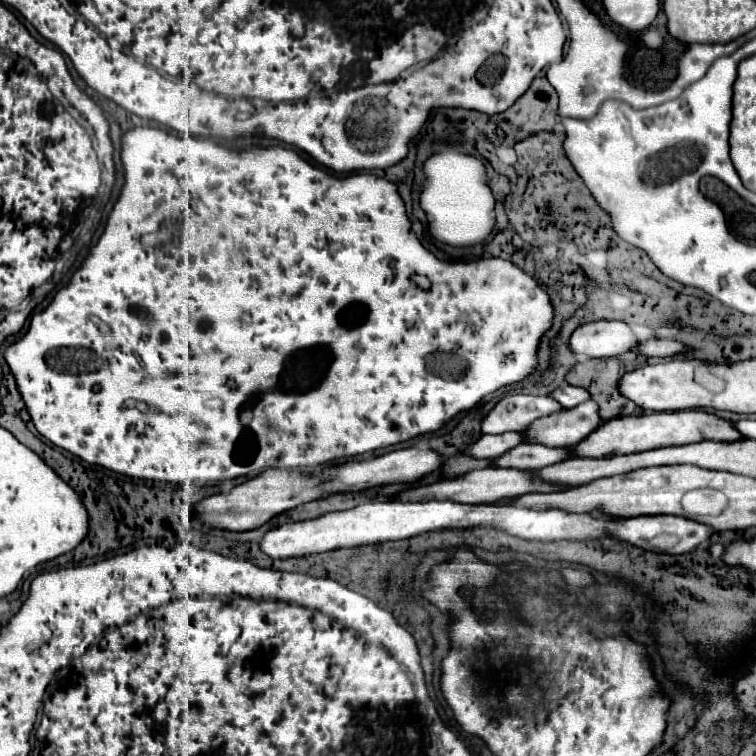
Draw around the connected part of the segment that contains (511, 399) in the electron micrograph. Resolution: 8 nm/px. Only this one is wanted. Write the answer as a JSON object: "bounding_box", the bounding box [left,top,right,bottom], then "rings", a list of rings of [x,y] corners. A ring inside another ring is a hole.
{"bounding_box":[482,395,562,433],"rings":[[[506,395],[482,421],[482,433],[524,431],[536,419],[556,413],[562,407],[550,397],[536,395]]]}

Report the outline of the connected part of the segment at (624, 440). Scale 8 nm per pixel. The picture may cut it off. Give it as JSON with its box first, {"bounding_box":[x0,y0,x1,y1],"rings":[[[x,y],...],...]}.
{"bounding_box":[572,411,742,457],"rings":[[[674,411],[674,413],[650,413],[650,415],[630,415],[630,417],[616,417],[604,421],[588,439],[572,445],[576,457],[610,457],[610,455],[628,455],[628,453],[642,453],[658,447],[670,445],[686,445],[698,443],[704,439],[712,441],[738,441],[742,435],[736,431],[734,423],[724,421],[712,413],[704,411]]]}

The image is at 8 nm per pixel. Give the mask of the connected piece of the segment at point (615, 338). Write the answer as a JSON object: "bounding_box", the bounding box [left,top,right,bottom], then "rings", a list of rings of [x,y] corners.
{"bounding_box":[570,321,638,359],"rings":[[[590,321],[570,335],[570,351],[580,359],[616,357],[632,351],[638,337],[622,321]]]}

